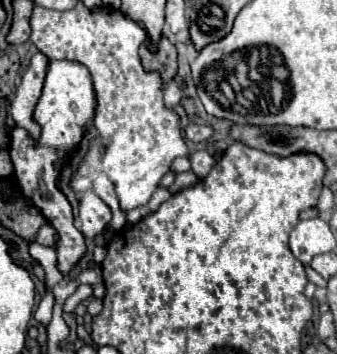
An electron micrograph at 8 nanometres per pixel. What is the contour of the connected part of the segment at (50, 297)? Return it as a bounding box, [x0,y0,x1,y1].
[34,291,56,325]

